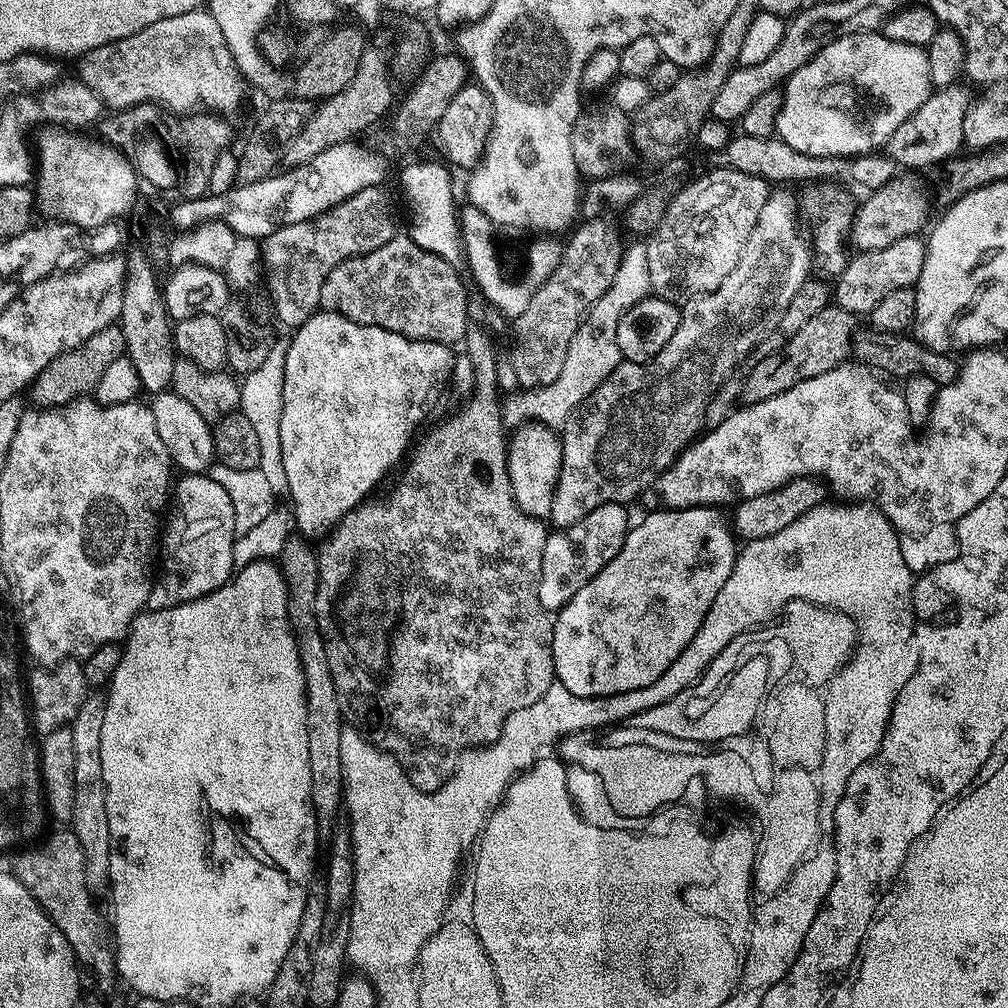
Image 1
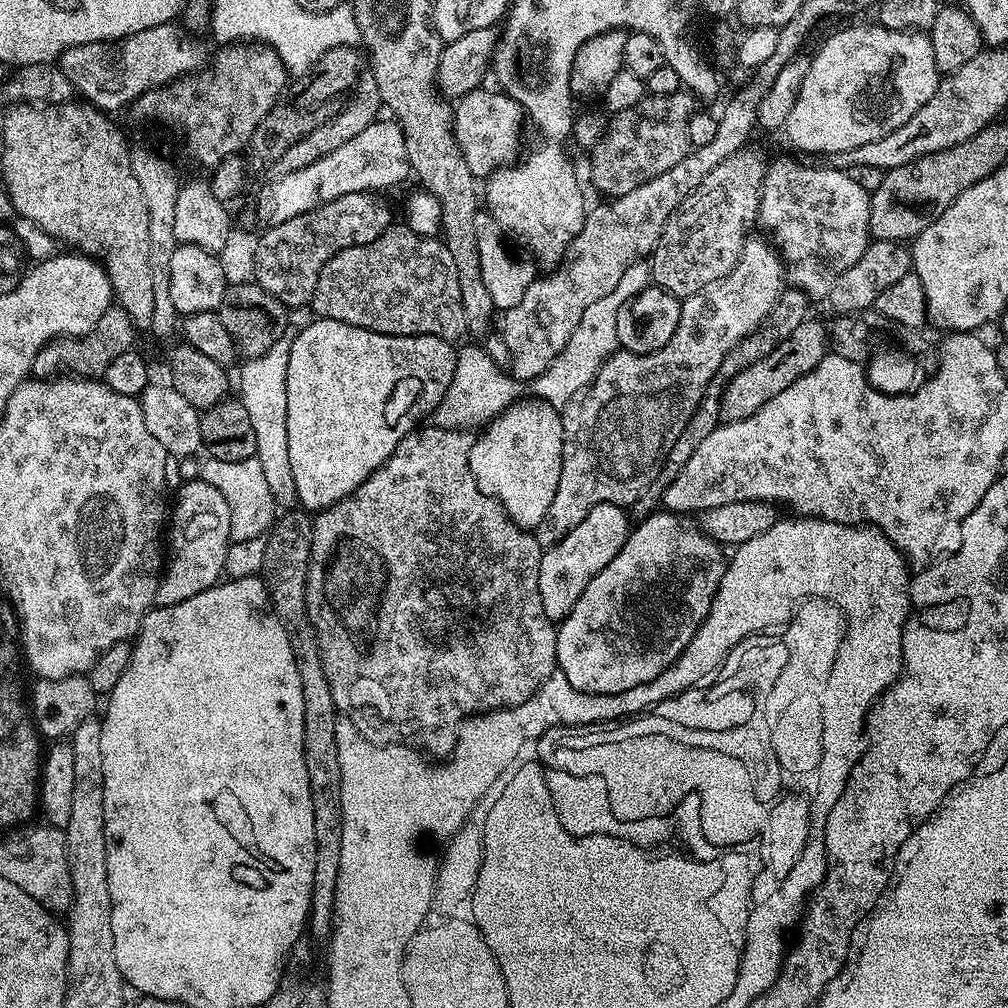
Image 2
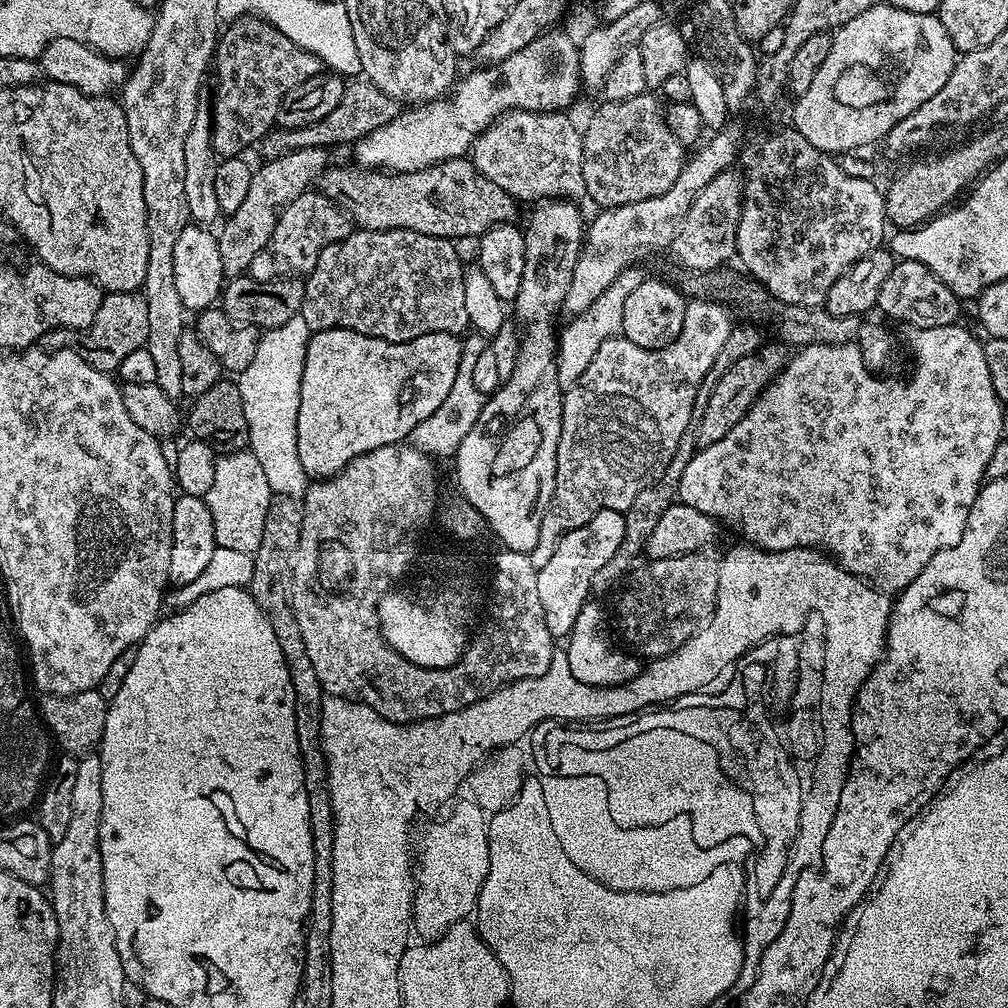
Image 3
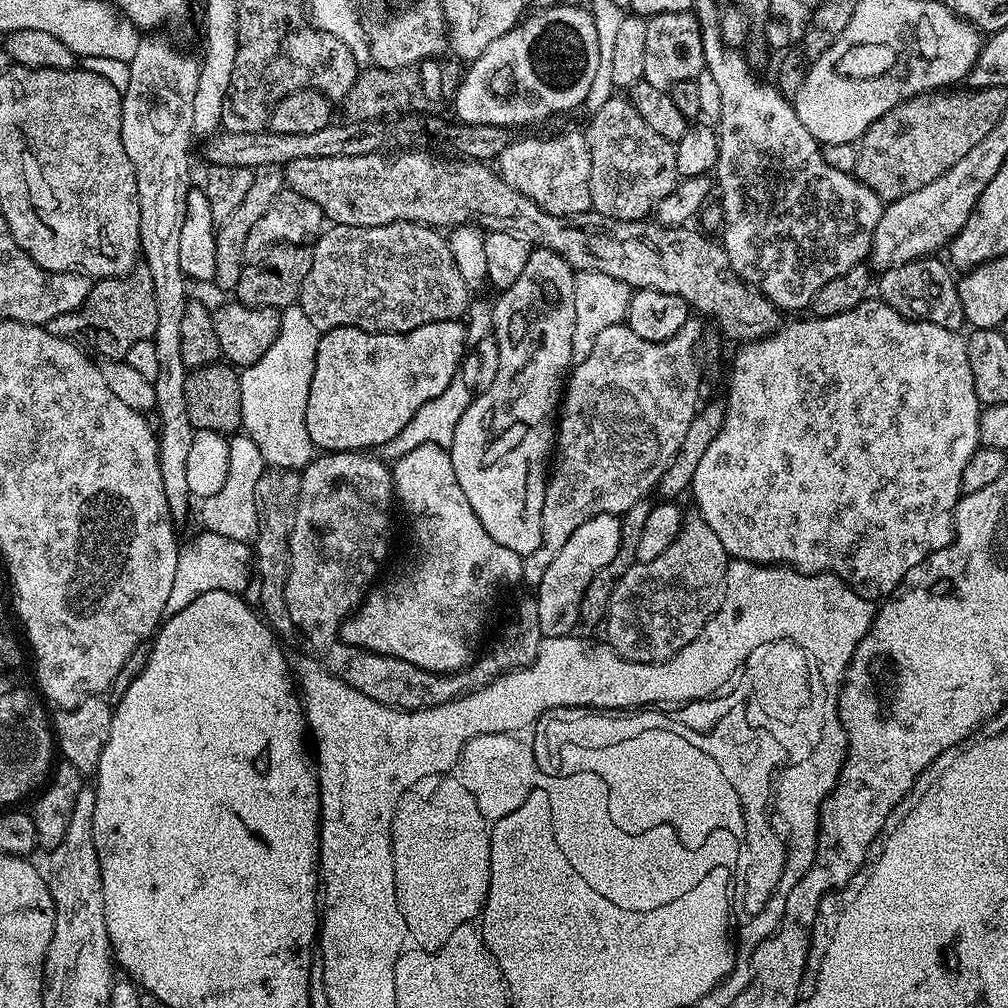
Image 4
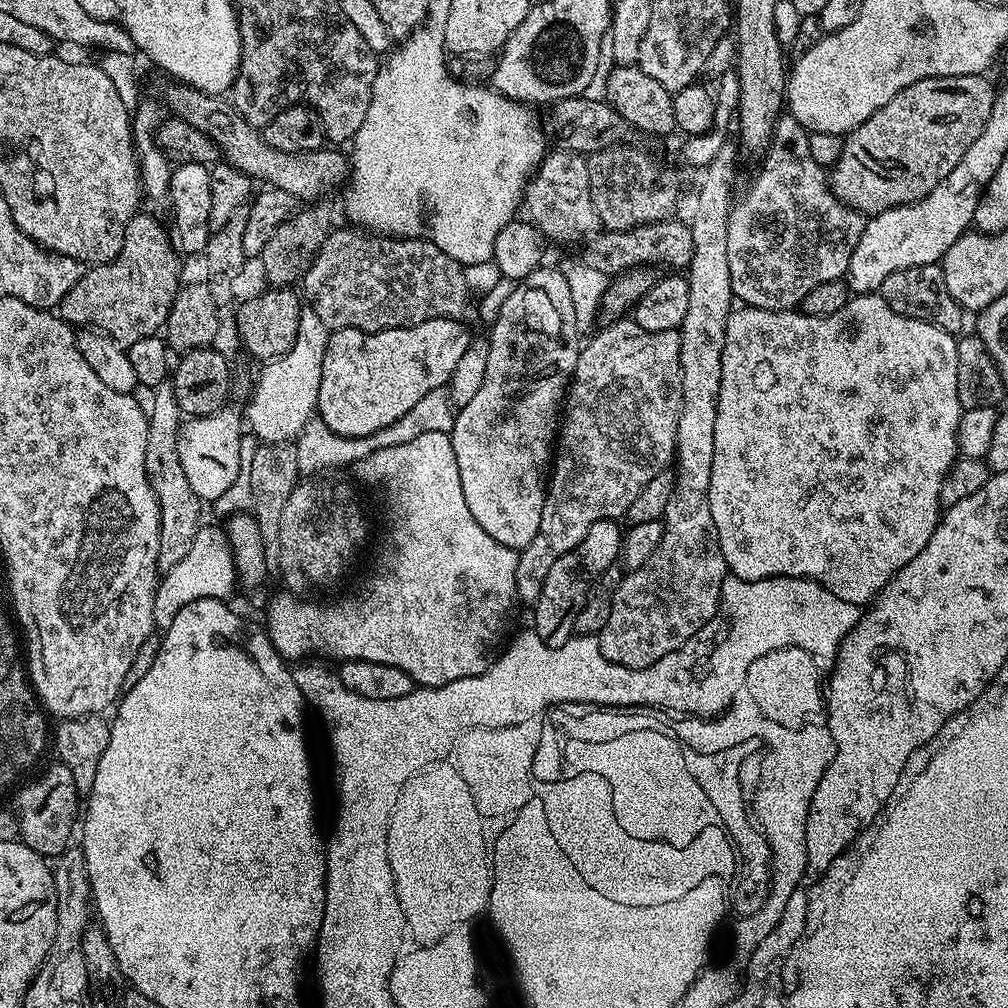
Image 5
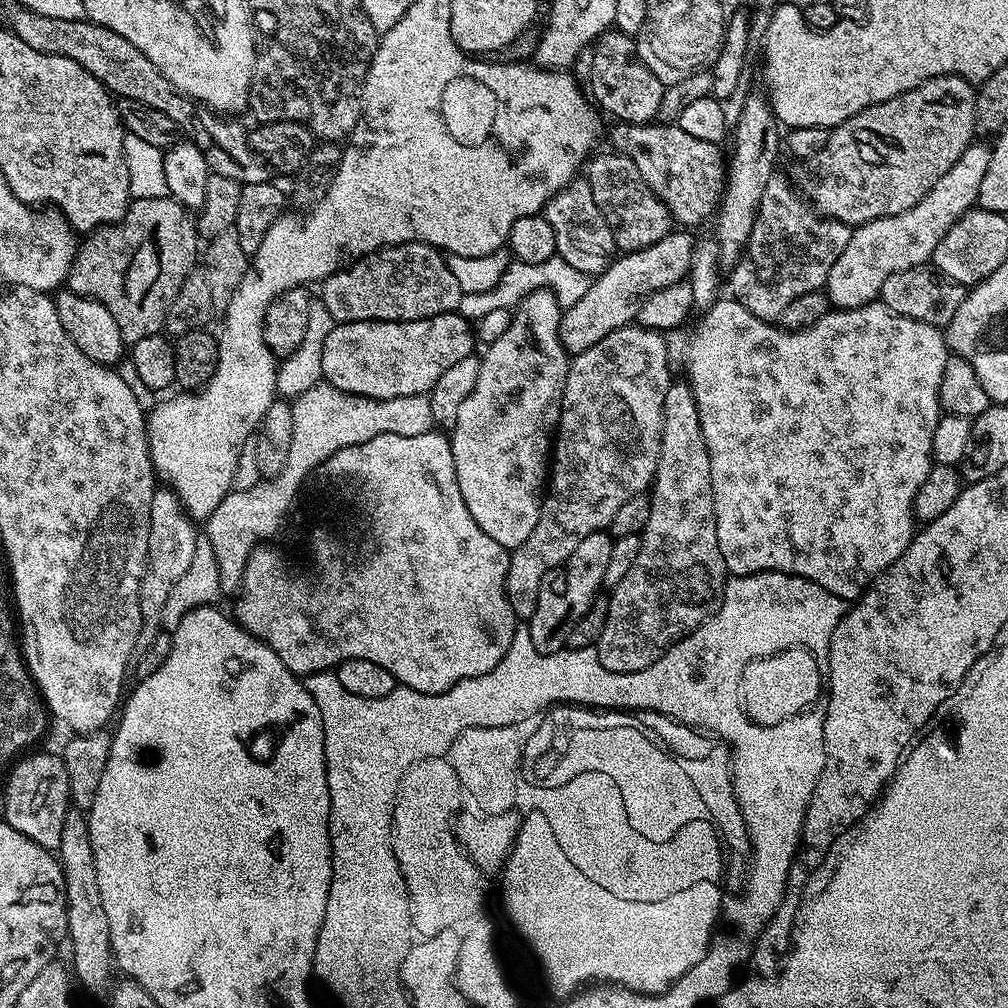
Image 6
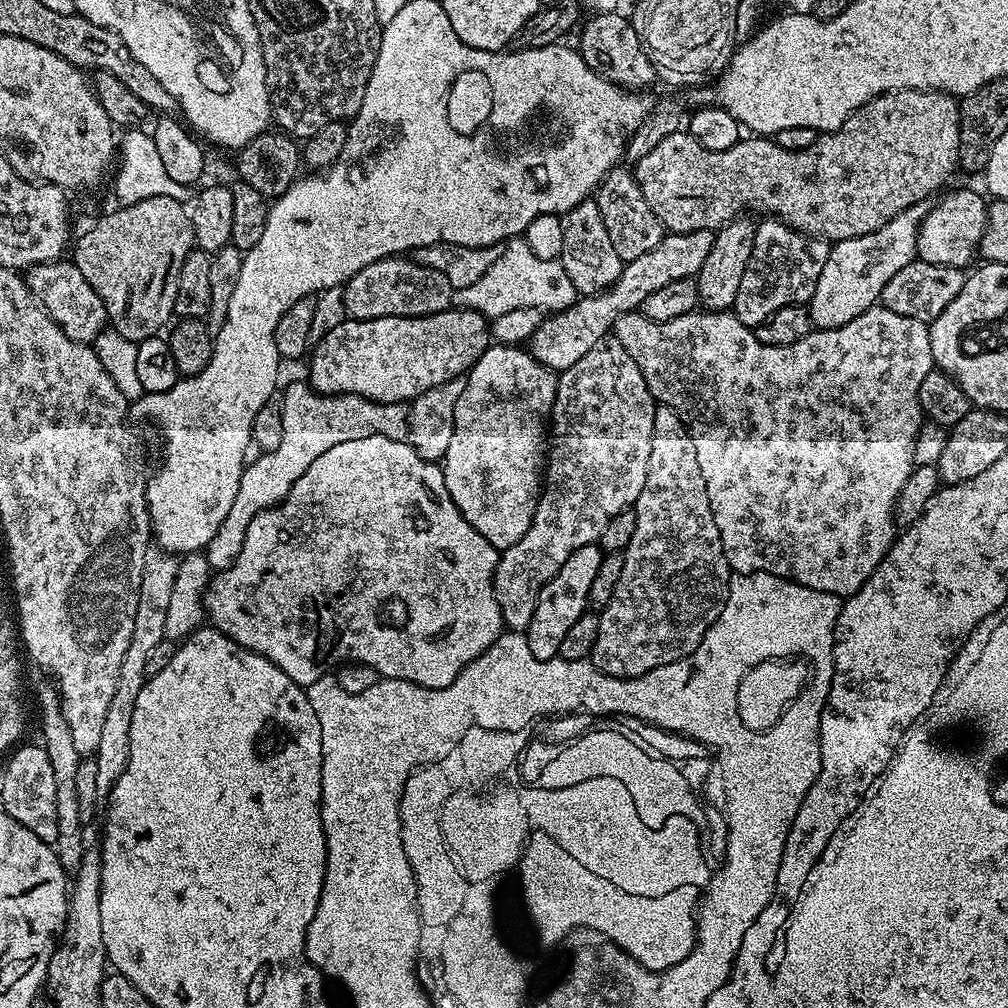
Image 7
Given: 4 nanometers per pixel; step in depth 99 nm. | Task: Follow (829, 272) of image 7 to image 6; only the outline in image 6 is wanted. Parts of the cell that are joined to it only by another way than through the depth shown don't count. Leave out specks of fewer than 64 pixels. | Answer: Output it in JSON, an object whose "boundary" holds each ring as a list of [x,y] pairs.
{"boundary":[[[973,142],[962,158],[958,158],[958,162],[950,166],[950,170],[938,178],[938,182],[934,182],[934,190],[930,190],[930,194],[926,194],[918,206],[910,206],[910,210],[890,218],[878,218],[874,222],[853,227],[846,250],[842,250],[842,254],[838,254],[838,262],[830,266],[828,280],[823,286],[829,305],[836,310],[866,306],[879,297],[882,282],[886,282],[890,274],[927,265],[946,230],[950,230],[950,226],[979,201],[982,178],[986,178],[991,157],[992,150],[987,143]]]}

